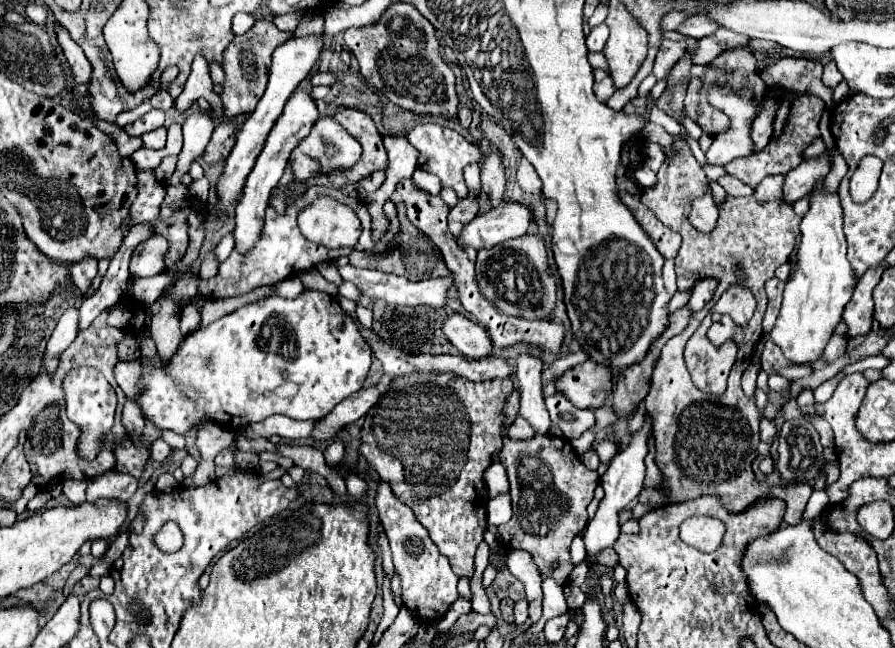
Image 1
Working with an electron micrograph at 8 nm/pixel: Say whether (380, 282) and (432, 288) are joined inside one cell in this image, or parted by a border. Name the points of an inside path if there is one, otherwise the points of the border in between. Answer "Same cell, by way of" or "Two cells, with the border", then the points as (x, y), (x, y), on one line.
Same cell, by way of (404, 290)

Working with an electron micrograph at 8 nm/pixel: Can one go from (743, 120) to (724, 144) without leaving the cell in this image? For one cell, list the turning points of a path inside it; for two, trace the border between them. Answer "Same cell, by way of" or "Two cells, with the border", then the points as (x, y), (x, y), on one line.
Same cell, by way of (736, 135)

